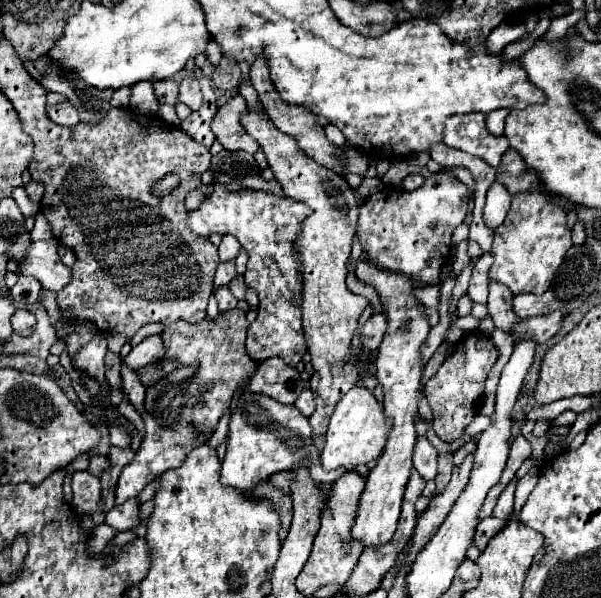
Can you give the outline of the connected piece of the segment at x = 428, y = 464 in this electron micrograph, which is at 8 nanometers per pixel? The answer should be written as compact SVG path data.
M418 437L416 447L414 447L414 467L426 481L436 477L436 459L438 459L438 453L428 443L428 439Z

